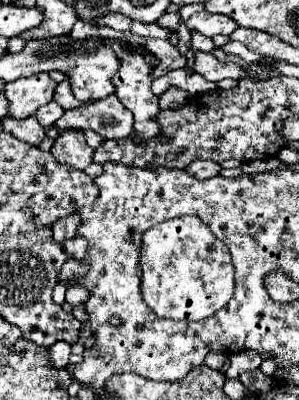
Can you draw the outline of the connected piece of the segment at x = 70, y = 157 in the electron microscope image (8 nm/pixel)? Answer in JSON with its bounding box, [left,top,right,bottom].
[52,131,102,175]

